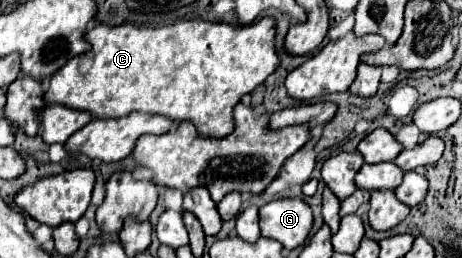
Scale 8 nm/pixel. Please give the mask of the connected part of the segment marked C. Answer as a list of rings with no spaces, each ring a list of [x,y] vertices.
[[[262,17],[258,23],[246,27],[232,27],[228,23],[210,23],[202,19],[180,21],[166,27],[151,27],[123,23],[118,27],[96,25],[86,31],[86,41],[92,43],[92,49],[86,55],[92,55],[90,69],[84,73],[78,69],[80,57],[72,57],[50,81],[50,89],[44,93],[44,101],[60,103],[70,109],[86,111],[96,119],[118,119],[130,115],[132,111],[156,113],[170,117],[172,121],[190,121],[196,125],[198,135],[202,137],[226,137],[234,131],[232,107],[240,101],[242,95],[250,93],[260,85],[278,65],[278,55],[274,51],[274,19]]]

